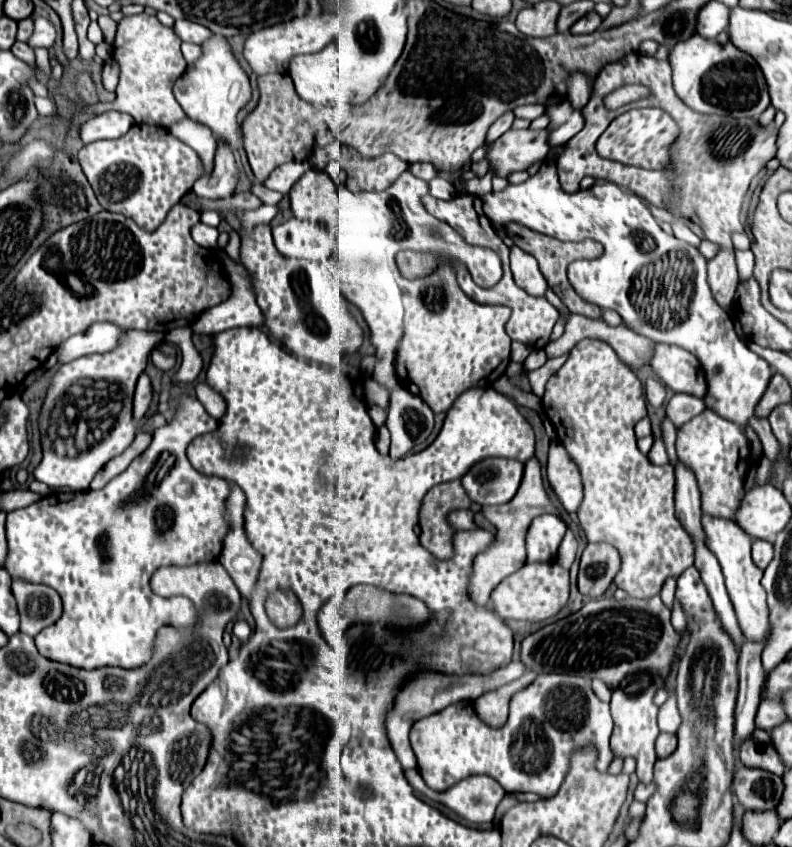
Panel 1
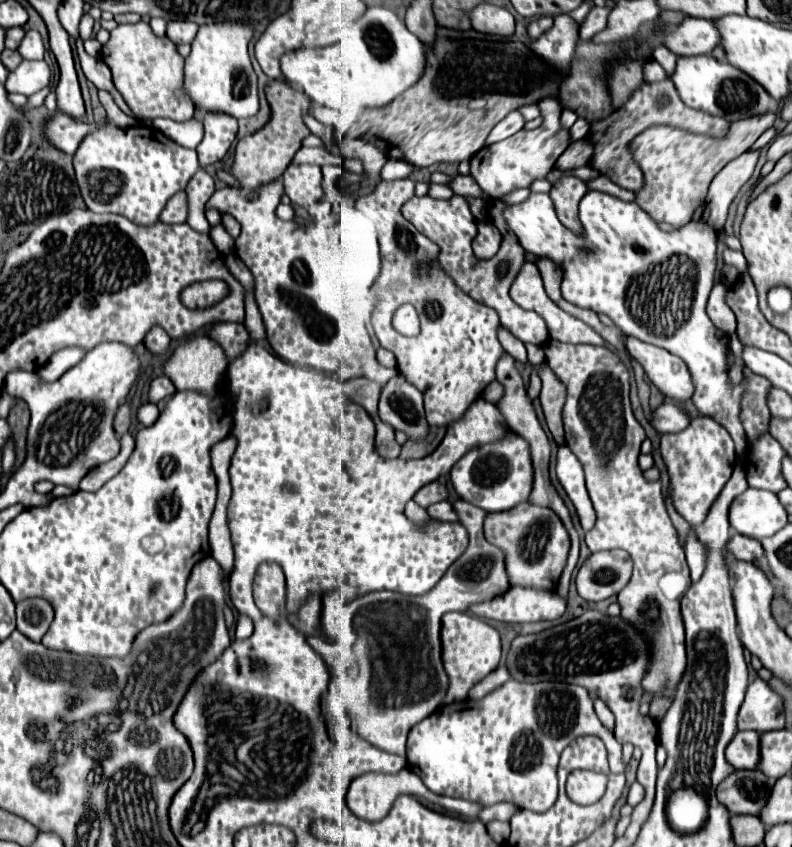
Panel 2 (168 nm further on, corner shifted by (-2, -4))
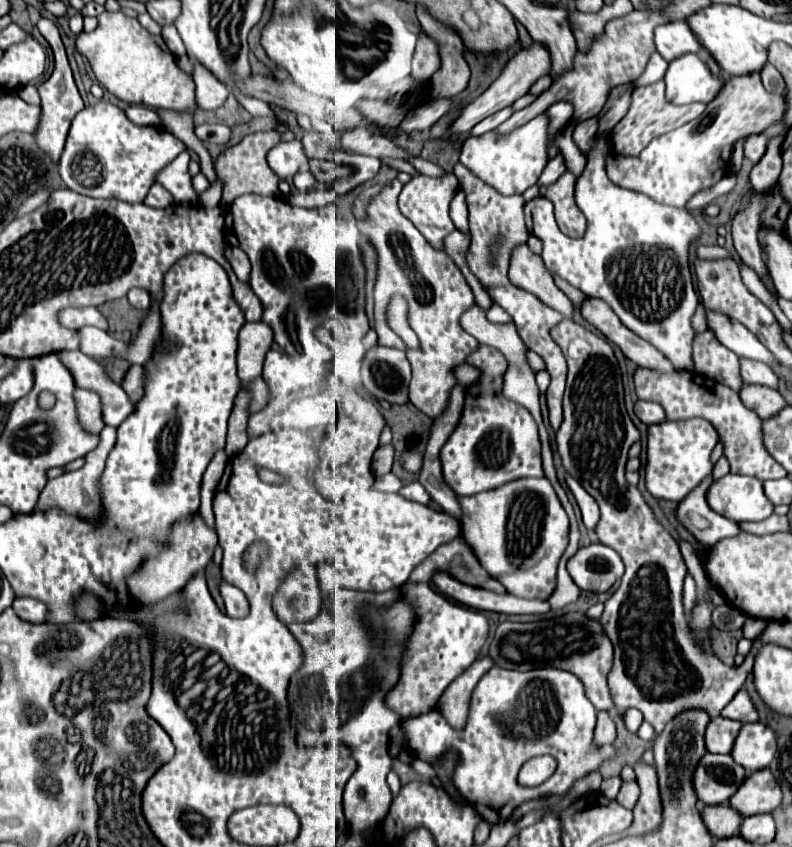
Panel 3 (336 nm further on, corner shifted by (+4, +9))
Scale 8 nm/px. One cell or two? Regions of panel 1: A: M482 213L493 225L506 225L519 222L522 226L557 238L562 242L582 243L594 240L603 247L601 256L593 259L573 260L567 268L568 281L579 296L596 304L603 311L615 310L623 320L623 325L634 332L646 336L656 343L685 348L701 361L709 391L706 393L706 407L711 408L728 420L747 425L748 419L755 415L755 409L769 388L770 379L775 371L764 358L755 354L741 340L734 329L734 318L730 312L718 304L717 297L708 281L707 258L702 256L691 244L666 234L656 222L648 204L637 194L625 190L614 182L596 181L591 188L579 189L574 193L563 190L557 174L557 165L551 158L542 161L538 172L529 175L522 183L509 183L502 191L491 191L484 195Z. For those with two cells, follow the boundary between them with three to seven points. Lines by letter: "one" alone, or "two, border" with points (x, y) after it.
A: one

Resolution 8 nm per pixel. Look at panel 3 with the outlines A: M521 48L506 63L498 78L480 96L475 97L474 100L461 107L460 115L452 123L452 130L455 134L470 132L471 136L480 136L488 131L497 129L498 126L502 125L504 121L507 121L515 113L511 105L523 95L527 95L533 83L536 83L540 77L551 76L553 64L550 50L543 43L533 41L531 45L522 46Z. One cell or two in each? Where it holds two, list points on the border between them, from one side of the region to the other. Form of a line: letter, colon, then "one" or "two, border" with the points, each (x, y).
A: two, border (510, 106), (505, 106), (486, 116), (468, 131)

